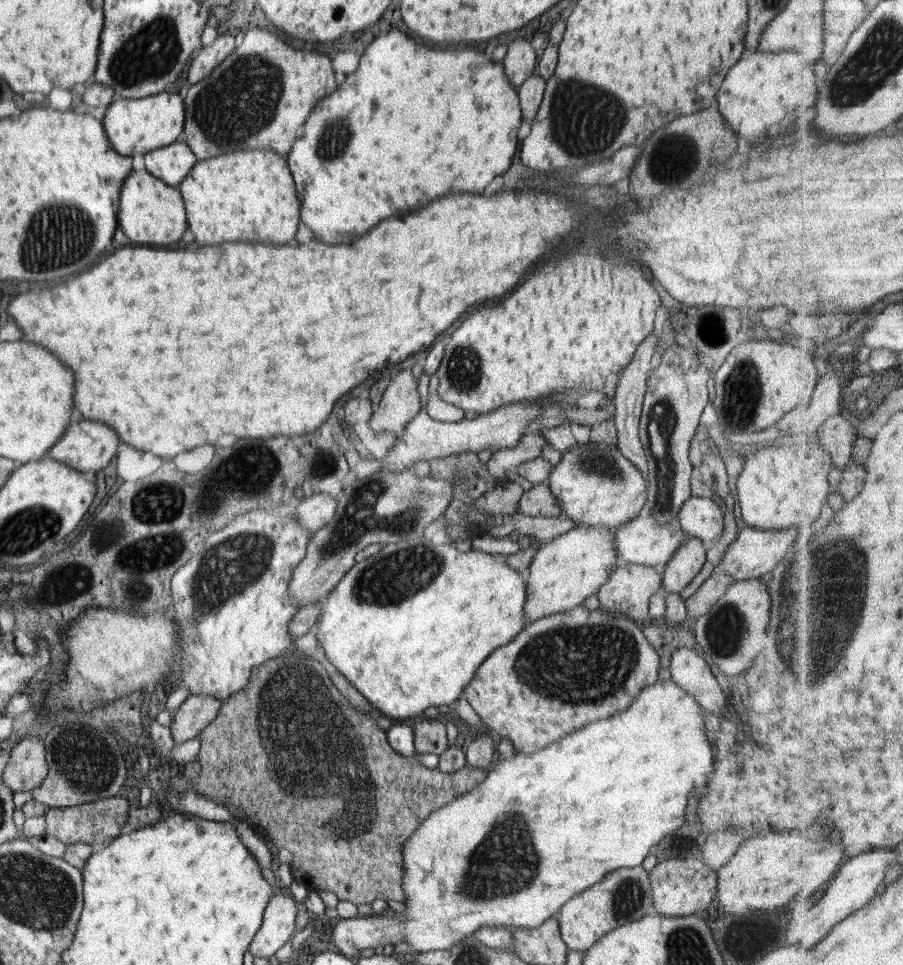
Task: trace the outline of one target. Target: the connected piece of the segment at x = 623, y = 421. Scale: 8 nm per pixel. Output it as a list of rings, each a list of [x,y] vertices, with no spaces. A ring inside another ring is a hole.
[[[651,333],[638,345],[632,360],[618,374],[619,378],[617,380],[615,397],[613,400],[615,406],[614,410],[616,410],[615,425],[617,428],[618,448],[620,449],[620,452],[630,462],[632,462],[638,470],[640,470],[647,486],[649,483],[648,461],[642,441],[640,440],[639,426],[648,378],[650,377],[648,375],[648,371],[650,370],[650,364],[652,364],[652,356],[654,356],[654,352],[656,351],[656,344],[658,344],[658,340],[658,336]]]

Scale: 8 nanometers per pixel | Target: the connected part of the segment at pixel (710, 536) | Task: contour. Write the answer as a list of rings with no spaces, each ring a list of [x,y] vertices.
[[[690,496],[677,516],[688,536],[716,542],[723,533],[725,513],[712,498]]]

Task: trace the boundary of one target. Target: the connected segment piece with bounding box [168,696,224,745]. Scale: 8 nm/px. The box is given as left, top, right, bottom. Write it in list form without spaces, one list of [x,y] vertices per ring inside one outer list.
[[[189,696],[173,716],[170,731],[175,745],[199,737],[203,729],[217,717],[223,700],[210,696]]]

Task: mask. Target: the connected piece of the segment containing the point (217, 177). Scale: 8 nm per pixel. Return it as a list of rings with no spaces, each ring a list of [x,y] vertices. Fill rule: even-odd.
[[[251,148],[200,160],[194,165],[177,189],[185,205],[188,228],[198,246],[254,240],[284,244],[296,236],[301,221],[300,200],[286,156],[282,156]]]

